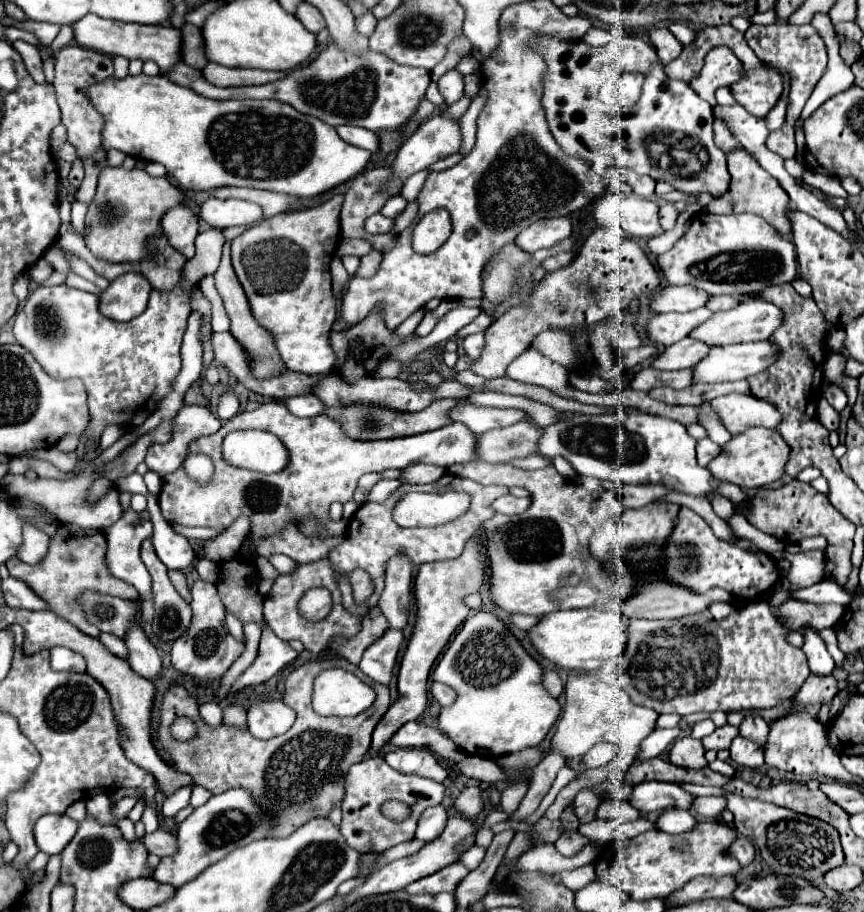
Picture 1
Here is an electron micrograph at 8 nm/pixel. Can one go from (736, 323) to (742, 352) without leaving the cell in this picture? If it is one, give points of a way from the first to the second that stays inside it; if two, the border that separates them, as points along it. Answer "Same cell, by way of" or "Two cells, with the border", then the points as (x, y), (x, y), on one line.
Two cells, with the border (710, 348), (744, 342), (769, 340)

